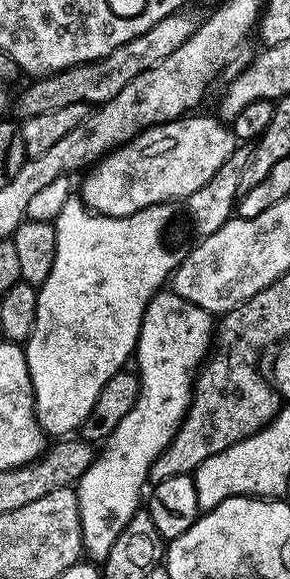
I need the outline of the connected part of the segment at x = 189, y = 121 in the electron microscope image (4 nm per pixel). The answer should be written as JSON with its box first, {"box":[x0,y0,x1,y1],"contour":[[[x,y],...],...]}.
{"box":[77,114,237,216],"contour":[[[188,114],[180,116],[178,120],[167,120],[163,124],[153,124],[150,128],[143,129],[125,144],[120,144],[114,152],[107,154],[103,164],[92,176],[83,180],[83,185],[78,185],[77,192],[84,206],[90,208],[97,216],[128,216],[137,214],[137,210],[145,210],[154,204],[168,202],[183,202],[192,196],[217,170],[221,170],[225,158],[233,154],[237,147],[234,132],[224,121],[211,116]]]}

